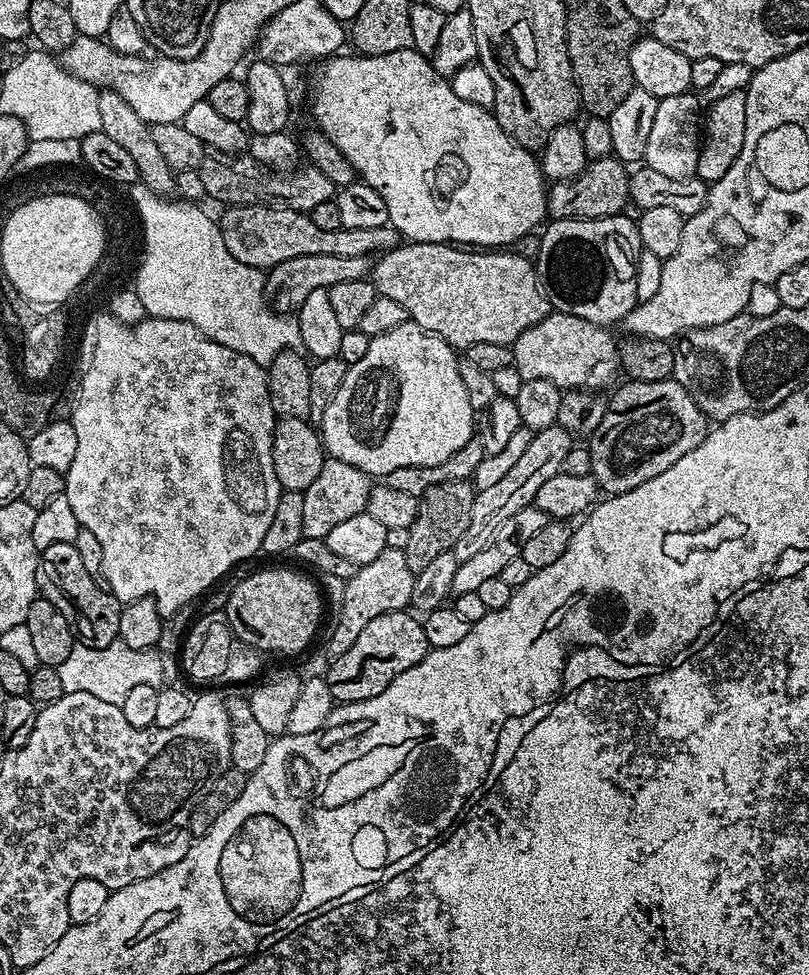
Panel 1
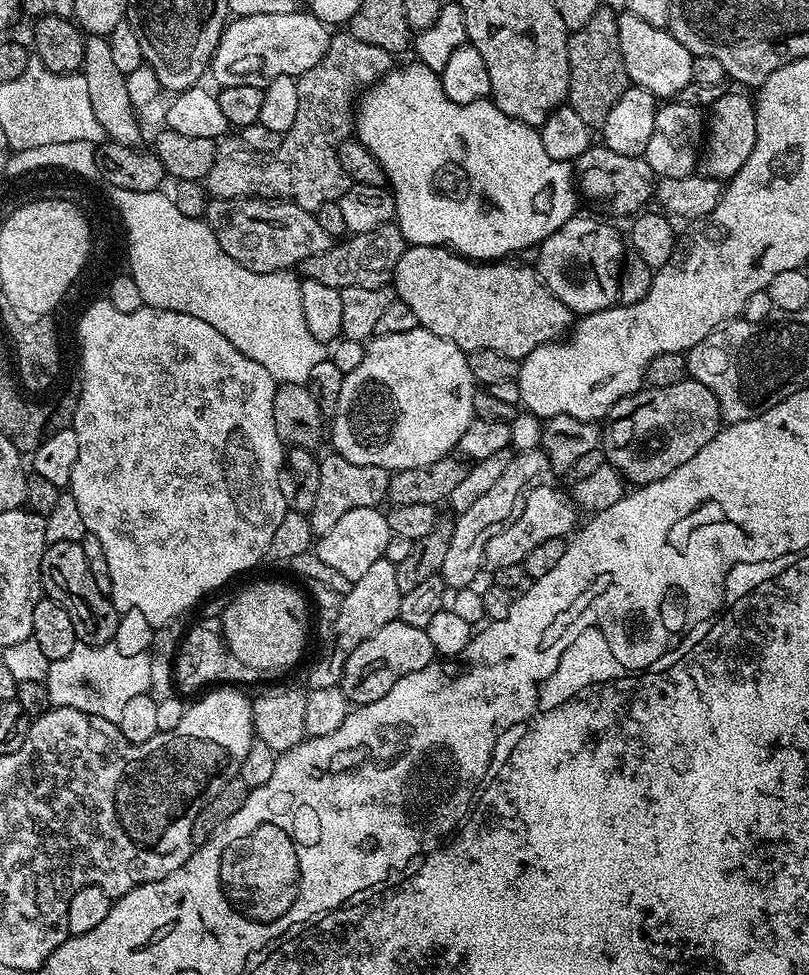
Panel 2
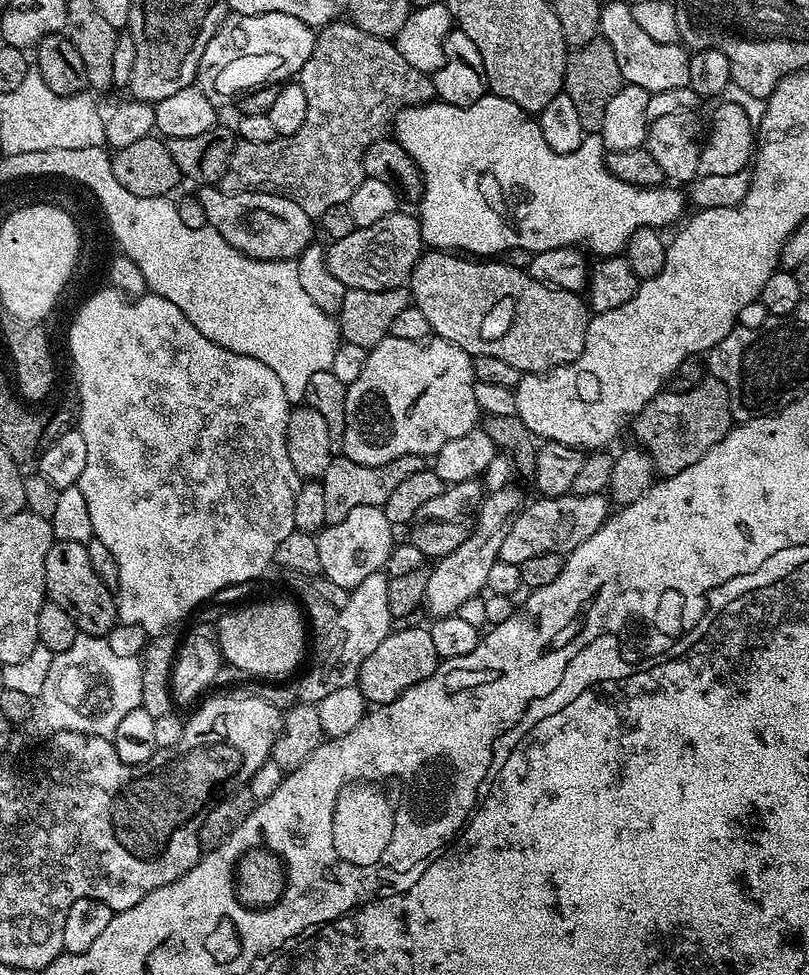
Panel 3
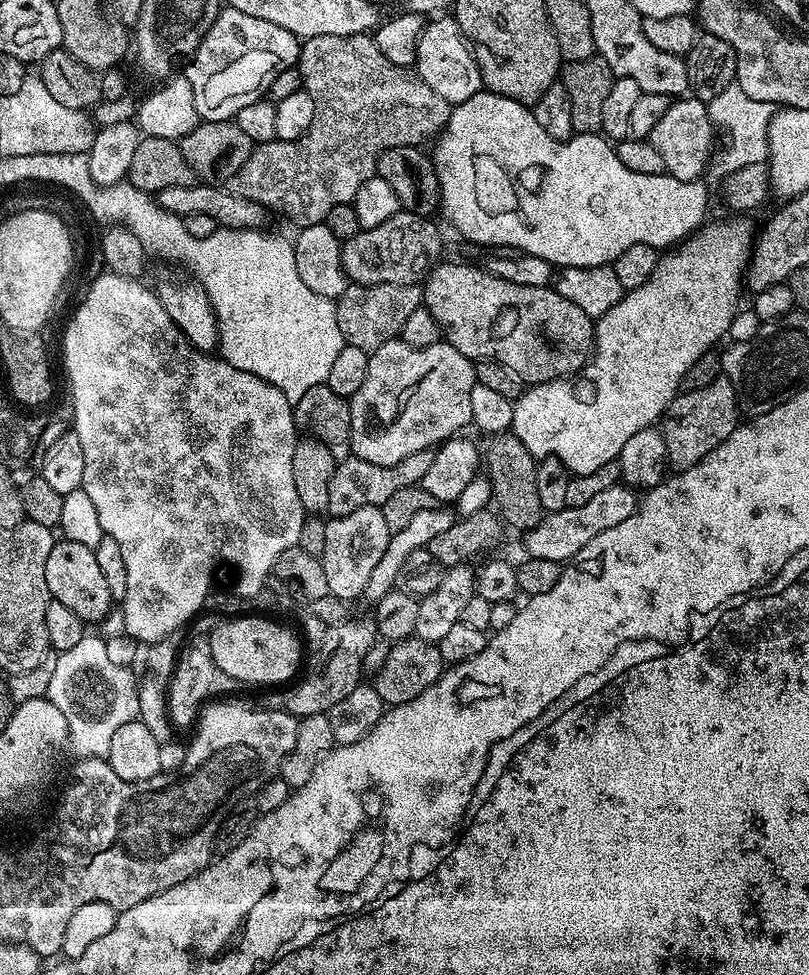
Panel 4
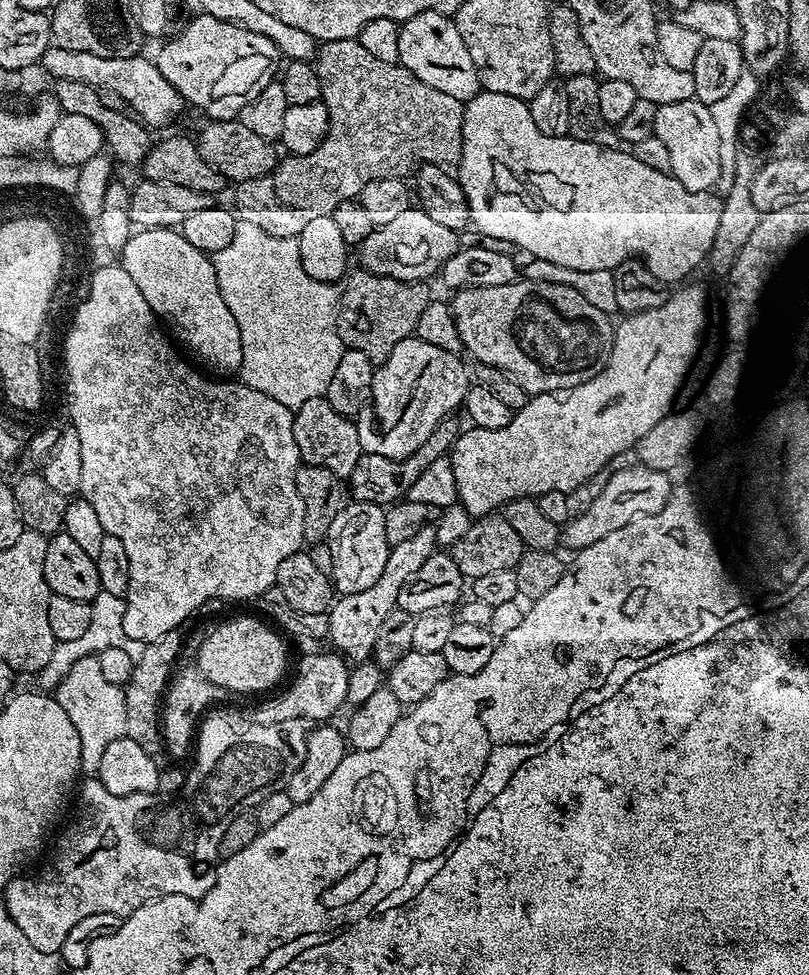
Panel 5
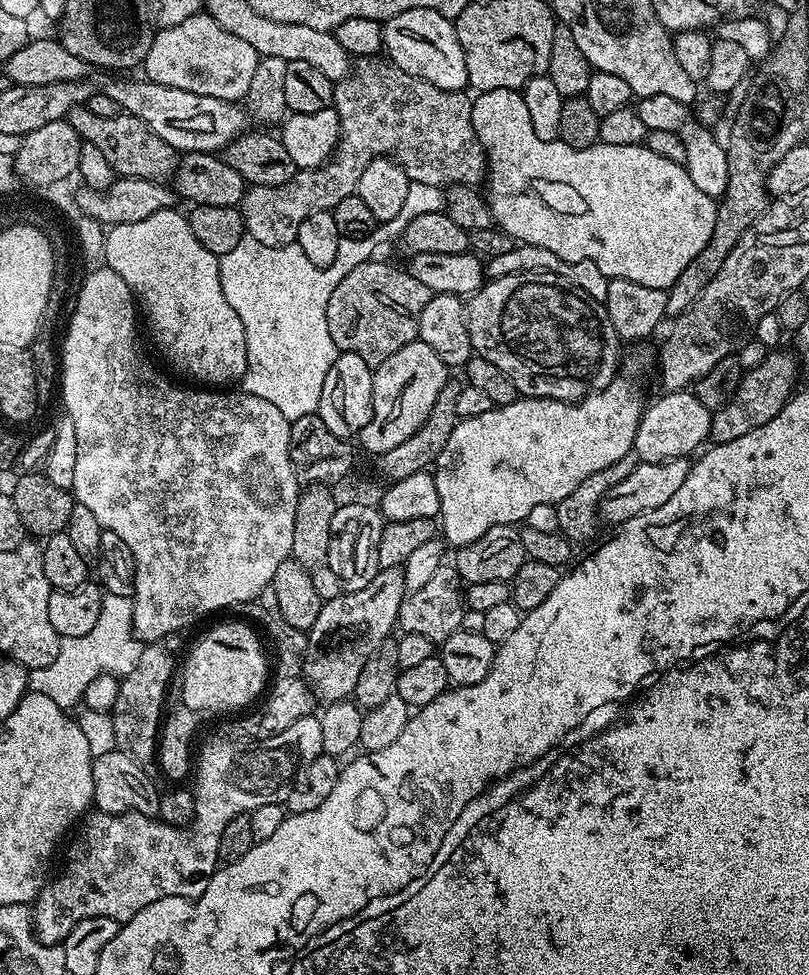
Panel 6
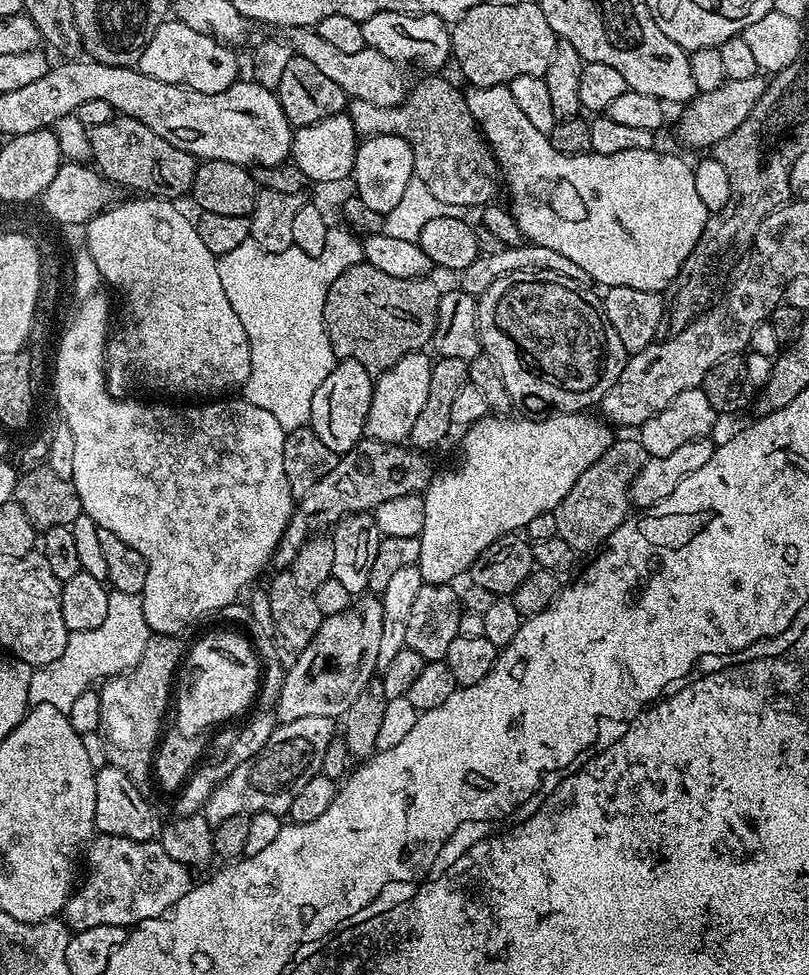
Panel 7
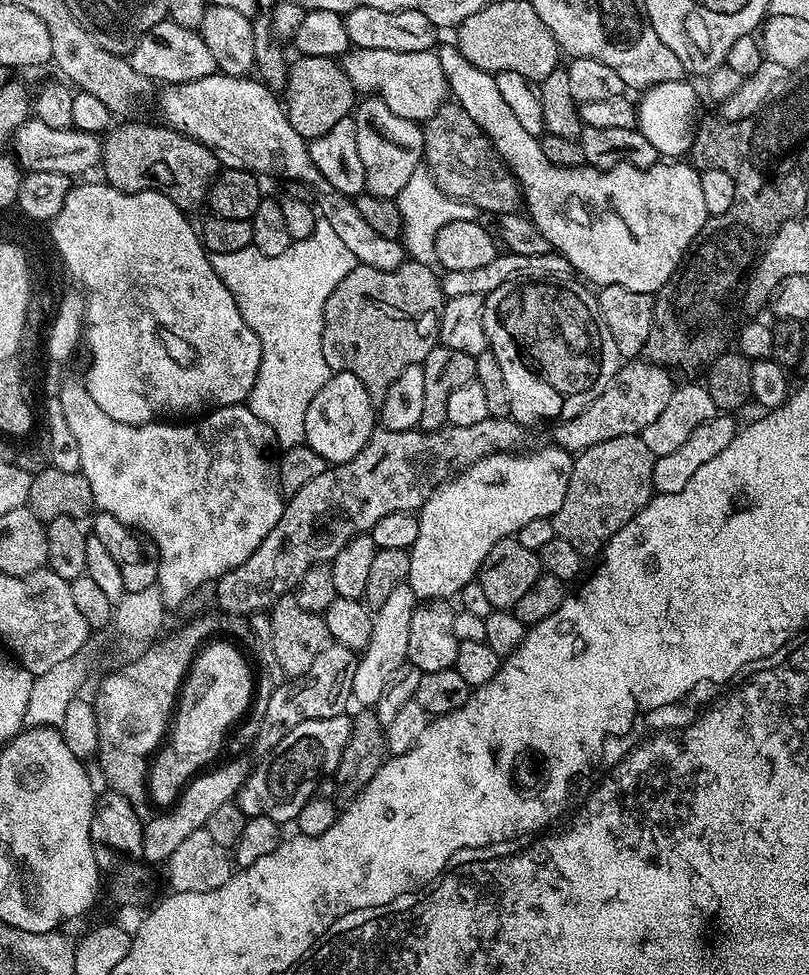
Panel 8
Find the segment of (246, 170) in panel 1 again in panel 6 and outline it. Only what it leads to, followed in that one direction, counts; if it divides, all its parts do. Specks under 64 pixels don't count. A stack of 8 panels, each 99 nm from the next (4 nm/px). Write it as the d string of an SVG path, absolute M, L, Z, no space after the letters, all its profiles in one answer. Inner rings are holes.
M360 58L355 61L355 71L344 77L332 89L332 98L338 118L340 119L340 141L336 147L334 157L327 164L320 168L305 168L297 170L288 182L276 186L260 186L251 185L245 191L244 200L238 207L242 218L244 219L244 230L247 235L252 236L258 242L262 242L262 246L274 246L281 248L287 244L296 243L296 235L298 234L298 226L302 222L306 222L306 218L310 218L310 214L315 212L331 212L334 206L338 206L338 202L342 202L342 198L353 195L358 186L358 178L362 178L362 170L366 170L366 166L370 166L370 162L375 156L387 156L396 161L406 170L409 181L426 182L426 186L438 186L444 188L454 184L466 184L476 186L485 179L486 176L486 157L484 148L478 142L478 134L474 134L474 122L472 121L472 100L465 95L464 92L451 92L450 90L438 90L438 86L434 86L430 82L426 82L422 78L414 78L414 74L406 74L406 70L396 67L395 64L384 58Z

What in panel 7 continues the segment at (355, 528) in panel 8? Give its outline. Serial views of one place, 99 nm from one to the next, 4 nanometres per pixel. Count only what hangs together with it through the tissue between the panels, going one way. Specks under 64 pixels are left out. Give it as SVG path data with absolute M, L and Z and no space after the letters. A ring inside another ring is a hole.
M371 438L359 440L350 451L337 459L334 470L317 482L314 490L299 497L288 528L276 548L275 567L284 570L291 566L309 536L323 533L358 512L371 513L376 505L387 502L389 498L398 498L411 492L423 493L434 475L434 468L428 465L424 456L427 455L423 451L403 443L391 444Z

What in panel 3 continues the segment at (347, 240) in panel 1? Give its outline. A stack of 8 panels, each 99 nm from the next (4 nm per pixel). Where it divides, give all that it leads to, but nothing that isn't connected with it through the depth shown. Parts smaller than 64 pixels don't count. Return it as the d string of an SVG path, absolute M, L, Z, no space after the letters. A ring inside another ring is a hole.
M216 186L201 187L202 190L198 193L200 205L211 228L218 234L222 234L222 238L226 238L226 242L230 242L230 246L234 246L244 255L251 256L254 260L296 260L307 250L308 245L313 243L313 217L308 216L306 210L302 210L302 206L298 206L298 202L294 202L289 196L282 196L275 190L267 192L221 190L219 192L218 188Z

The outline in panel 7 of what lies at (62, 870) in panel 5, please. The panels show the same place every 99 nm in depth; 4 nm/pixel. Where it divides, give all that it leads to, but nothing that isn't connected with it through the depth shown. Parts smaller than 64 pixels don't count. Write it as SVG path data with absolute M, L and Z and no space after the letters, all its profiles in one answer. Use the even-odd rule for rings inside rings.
M330 716L298 718L289 724L280 724L270 734L266 746L258 750L258 754L238 765L214 789L202 809L205 818L215 826L226 818L248 816L253 812L286 814L310 778L321 775L326 750L337 736L337 721ZM97 835L87 845L86 860L88 856L88 877L84 885L77 887L69 896L62 916L72 932L81 932L90 926L135 926L143 920L149 920L155 916L163 916L173 904L192 889L194 883L193 873L187 864L174 862L170 854L166 854L164 847L156 840L131 840L122 836Z

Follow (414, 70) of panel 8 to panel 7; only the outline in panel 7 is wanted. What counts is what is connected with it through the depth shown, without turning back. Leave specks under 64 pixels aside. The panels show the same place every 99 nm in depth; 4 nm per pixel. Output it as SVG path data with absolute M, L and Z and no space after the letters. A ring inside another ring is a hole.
M315 27L291 29L290 43L299 56L306 58L306 62L314 62L314 66L318 66L322 74L328 75L334 83L342 86L345 97L352 100L389 108L403 102L410 91L410 80L404 77L405 69L395 60L386 58L386 54L382 54L377 48L366 46L358 50L358 54L345 54L331 42L326 42L326 38L322 38Z

